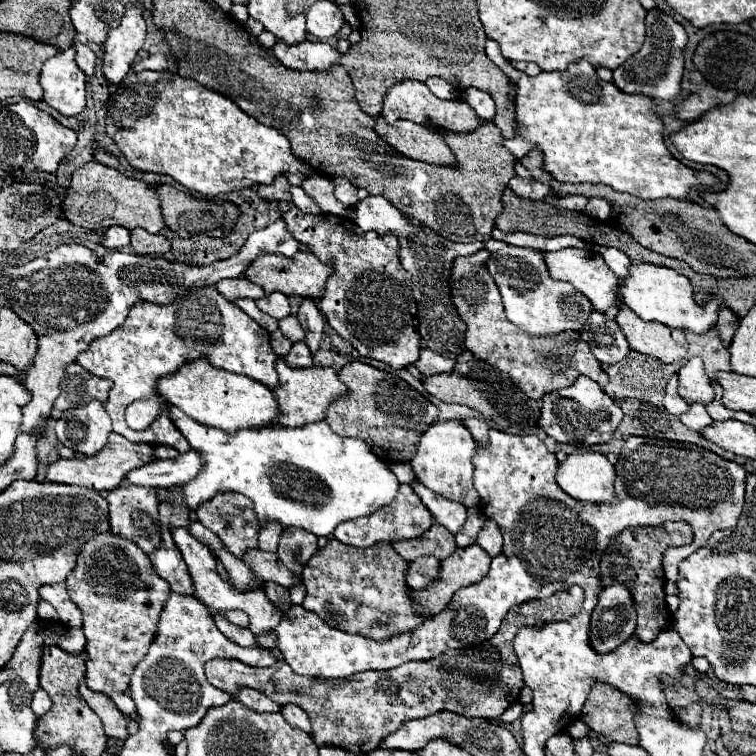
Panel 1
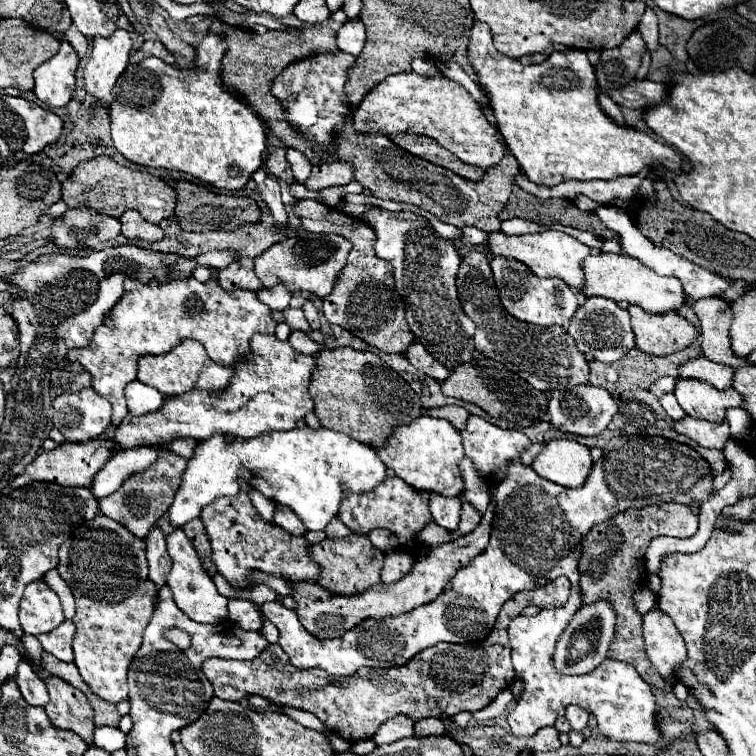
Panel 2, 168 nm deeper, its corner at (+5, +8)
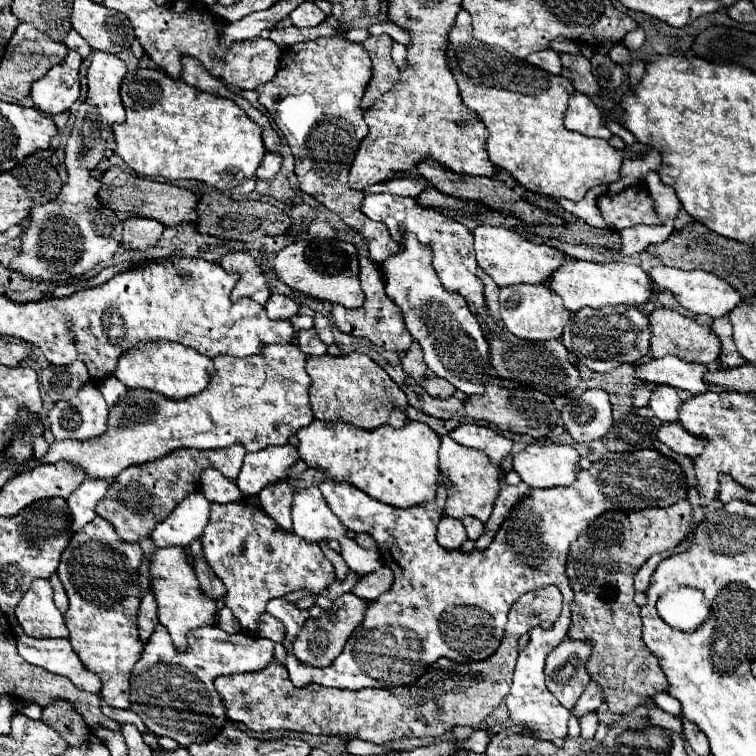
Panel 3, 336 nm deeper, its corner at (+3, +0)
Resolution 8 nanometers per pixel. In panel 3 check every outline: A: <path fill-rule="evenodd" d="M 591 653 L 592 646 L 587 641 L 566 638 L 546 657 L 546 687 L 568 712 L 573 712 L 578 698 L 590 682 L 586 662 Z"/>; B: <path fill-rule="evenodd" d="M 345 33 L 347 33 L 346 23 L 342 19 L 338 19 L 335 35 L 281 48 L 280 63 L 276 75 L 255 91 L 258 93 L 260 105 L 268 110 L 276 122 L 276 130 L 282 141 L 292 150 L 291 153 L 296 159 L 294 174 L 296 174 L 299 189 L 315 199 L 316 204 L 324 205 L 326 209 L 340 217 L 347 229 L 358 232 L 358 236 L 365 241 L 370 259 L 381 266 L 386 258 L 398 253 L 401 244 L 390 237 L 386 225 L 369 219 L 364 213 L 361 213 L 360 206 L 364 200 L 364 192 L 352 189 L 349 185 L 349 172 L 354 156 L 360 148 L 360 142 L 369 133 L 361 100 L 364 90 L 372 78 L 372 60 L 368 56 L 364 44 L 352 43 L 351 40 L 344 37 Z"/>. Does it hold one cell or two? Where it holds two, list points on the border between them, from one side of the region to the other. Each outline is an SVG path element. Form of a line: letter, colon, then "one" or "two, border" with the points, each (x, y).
A: one
B: one

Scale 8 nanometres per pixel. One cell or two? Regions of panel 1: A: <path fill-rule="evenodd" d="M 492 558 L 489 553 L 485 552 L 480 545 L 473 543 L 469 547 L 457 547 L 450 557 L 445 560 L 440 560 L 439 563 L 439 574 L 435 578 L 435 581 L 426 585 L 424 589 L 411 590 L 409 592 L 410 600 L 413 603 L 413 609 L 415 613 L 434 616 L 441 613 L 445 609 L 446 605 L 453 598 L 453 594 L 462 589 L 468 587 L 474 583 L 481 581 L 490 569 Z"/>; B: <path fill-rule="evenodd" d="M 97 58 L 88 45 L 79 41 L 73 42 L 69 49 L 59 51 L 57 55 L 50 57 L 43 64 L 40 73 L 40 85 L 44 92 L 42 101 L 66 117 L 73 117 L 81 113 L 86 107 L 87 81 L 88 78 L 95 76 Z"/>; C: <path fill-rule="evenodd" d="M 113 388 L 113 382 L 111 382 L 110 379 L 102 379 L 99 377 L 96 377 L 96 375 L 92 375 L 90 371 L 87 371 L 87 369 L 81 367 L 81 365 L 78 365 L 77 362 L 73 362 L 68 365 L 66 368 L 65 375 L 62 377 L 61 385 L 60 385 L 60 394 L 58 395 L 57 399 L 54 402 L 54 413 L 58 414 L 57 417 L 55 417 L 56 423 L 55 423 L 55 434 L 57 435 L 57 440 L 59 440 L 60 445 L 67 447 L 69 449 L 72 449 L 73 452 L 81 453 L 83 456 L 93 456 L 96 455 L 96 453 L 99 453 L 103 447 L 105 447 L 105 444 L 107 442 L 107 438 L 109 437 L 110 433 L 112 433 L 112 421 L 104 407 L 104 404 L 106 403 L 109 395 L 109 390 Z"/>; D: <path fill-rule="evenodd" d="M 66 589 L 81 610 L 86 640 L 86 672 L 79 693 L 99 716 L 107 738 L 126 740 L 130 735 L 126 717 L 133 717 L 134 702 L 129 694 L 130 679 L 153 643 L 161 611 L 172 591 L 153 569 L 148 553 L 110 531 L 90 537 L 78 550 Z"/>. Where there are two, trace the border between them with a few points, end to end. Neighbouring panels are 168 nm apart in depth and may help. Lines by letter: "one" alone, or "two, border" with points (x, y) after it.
A: one
B: two, border (72, 45), (75, 51), (74, 60), (87, 78)
C: two, border (103, 404), (99, 400), (94, 399), (81, 406), (62, 410), (58, 414)
D: two, border (85, 678), (85, 684), (89, 688), (105, 695), (126, 716)

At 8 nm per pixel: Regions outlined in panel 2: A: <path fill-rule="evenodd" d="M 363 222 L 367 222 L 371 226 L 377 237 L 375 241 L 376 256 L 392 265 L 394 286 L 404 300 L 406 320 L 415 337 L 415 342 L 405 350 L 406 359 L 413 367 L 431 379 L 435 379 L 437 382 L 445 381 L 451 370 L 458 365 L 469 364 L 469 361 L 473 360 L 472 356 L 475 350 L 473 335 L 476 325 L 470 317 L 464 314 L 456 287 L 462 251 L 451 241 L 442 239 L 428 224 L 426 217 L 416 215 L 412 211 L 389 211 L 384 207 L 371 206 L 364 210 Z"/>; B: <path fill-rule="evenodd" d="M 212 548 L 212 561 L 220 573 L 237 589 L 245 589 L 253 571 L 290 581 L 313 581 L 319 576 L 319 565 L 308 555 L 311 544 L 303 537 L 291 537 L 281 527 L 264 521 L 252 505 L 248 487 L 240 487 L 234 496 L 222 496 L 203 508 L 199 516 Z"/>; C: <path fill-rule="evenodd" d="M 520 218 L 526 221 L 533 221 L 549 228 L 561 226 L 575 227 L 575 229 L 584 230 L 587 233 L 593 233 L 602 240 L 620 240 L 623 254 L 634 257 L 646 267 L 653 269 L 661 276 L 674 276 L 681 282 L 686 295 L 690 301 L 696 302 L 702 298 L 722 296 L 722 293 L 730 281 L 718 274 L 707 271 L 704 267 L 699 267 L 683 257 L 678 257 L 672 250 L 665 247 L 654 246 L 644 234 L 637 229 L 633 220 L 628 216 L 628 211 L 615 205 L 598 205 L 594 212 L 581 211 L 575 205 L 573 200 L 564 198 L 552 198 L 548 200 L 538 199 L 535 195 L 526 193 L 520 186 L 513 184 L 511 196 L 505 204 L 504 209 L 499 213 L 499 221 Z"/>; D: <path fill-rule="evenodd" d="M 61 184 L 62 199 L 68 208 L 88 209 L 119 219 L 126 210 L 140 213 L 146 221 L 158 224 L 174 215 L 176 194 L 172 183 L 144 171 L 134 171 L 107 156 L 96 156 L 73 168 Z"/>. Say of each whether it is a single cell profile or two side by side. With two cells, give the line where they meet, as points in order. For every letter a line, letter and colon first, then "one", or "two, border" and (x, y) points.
A: two, border (415, 342), (419, 342), (450, 370)
B: one
C: two, border (594, 212), (607, 228), (610, 228), (617, 234), (618, 238)
D: one

